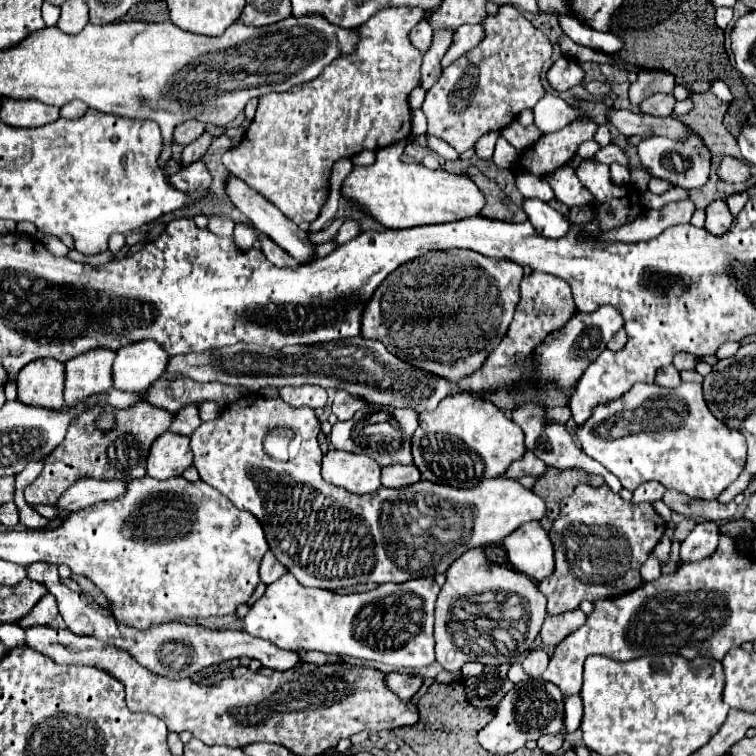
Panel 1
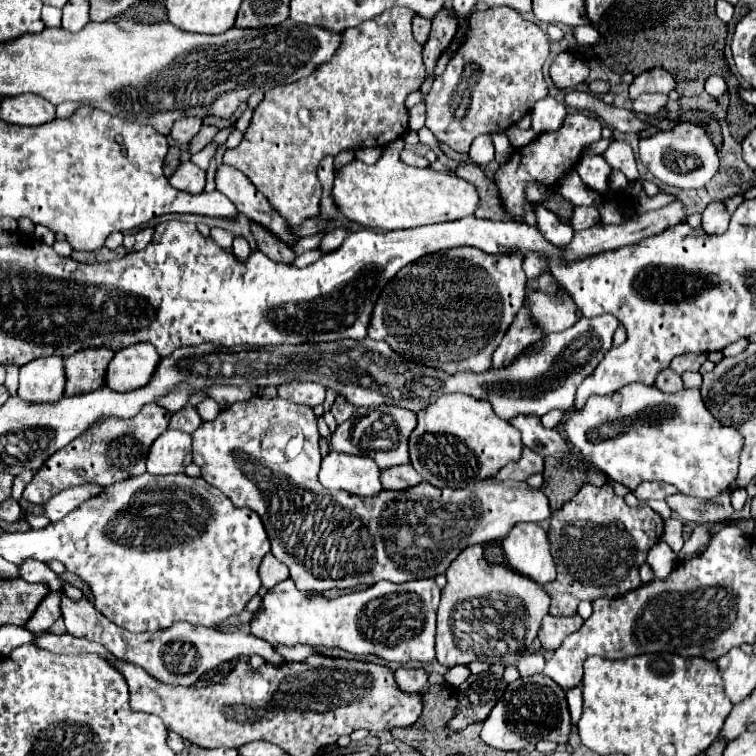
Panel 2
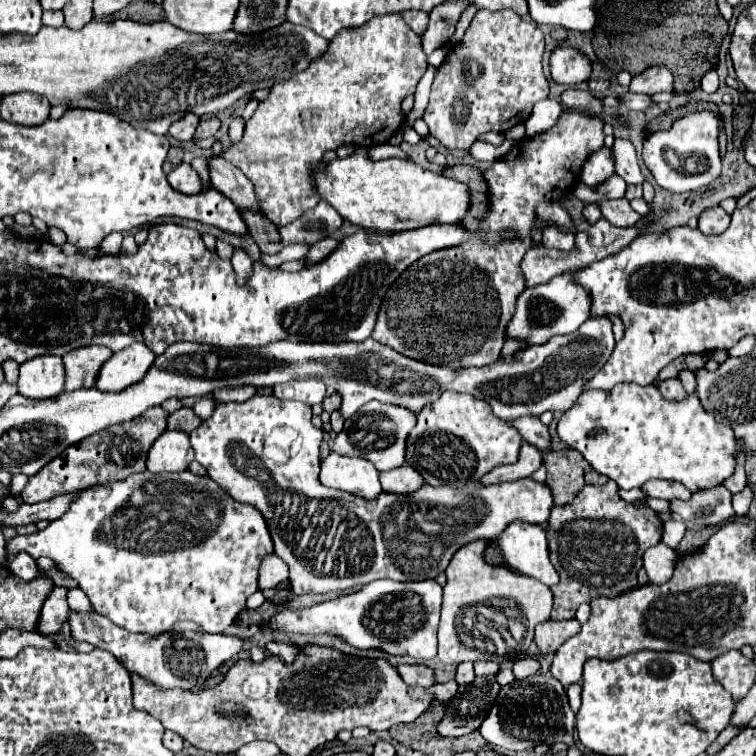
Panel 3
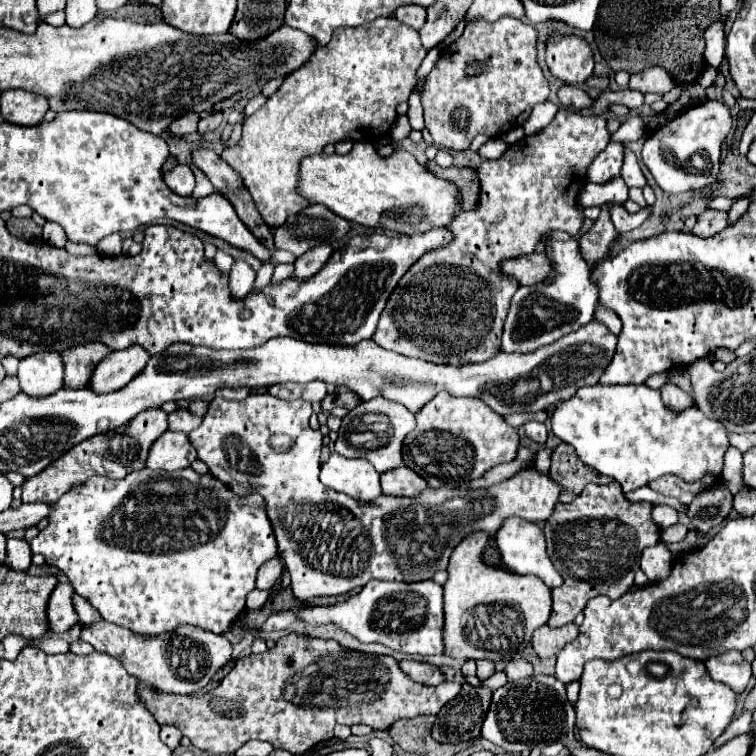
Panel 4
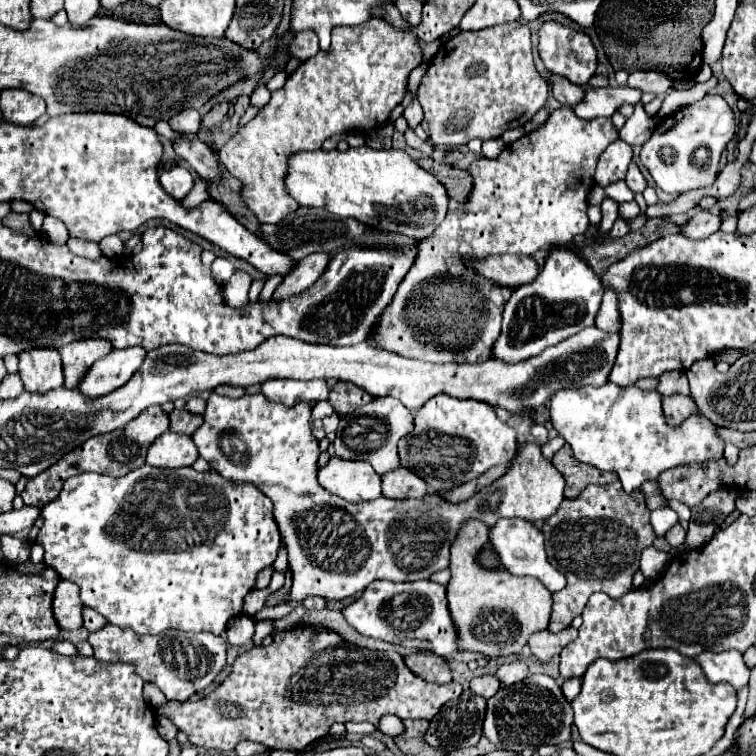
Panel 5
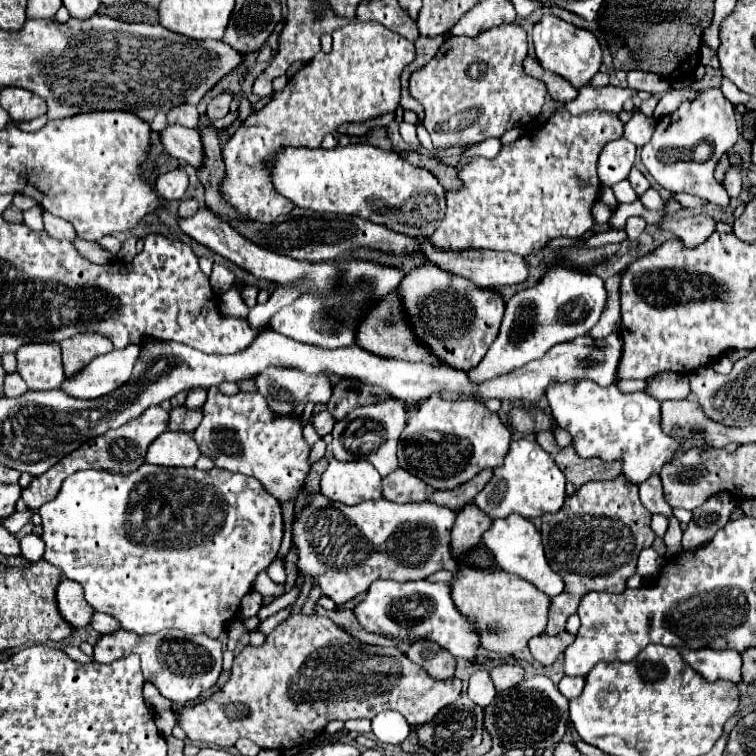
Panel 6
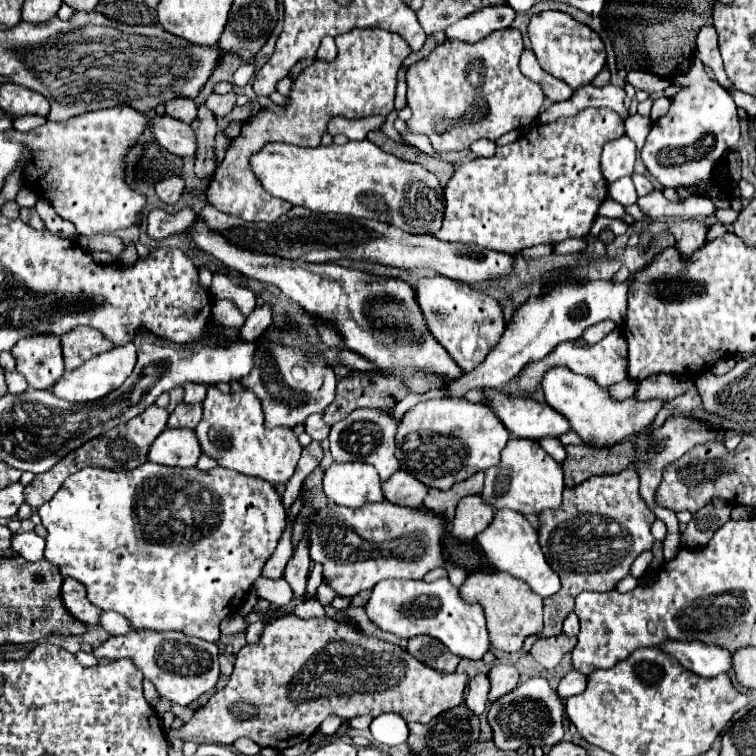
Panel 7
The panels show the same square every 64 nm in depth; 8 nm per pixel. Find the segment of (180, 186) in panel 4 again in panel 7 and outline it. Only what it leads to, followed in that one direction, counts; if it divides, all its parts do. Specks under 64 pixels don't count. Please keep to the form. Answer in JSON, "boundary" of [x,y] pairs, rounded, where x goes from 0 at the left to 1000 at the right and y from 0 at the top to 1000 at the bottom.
{"boundary":[[[228,233],[206,243],[206,257],[217,270],[233,270],[241,257],[241,249],[243,249],[243,238],[235,233]]]}

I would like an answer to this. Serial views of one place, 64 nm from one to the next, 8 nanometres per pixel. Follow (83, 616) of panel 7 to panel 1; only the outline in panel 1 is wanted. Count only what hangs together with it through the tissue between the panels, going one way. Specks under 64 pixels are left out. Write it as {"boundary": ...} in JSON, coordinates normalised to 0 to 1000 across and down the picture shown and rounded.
{"boundary":[[[63,783],[45,804],[37,815],[32,815],[29,820],[24,820],[24,825],[29,831],[40,831],[40,828],[58,828],[66,825],[69,817],[77,815],[77,802],[74,802],[74,791]]]}

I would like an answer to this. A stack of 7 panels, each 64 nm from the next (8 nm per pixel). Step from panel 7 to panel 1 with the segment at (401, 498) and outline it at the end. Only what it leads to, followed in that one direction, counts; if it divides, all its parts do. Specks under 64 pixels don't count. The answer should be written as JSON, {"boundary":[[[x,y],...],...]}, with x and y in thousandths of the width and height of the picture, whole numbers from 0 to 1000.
{"boundary":[[[511,616],[505,619],[505,643],[532,646],[540,640],[550,640],[556,635],[556,624],[550,616]]]}

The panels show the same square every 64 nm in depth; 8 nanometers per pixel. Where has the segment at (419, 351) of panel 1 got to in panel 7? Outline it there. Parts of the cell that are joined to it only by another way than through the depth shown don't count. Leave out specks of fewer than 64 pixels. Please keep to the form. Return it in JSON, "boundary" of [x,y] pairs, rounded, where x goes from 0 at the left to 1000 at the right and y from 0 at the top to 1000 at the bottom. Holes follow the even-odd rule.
{"boundary":[[[775,143],[772,148],[730,164],[712,164],[677,190],[659,193],[648,209],[627,209],[606,217],[590,243],[590,280],[577,315],[590,320],[635,323],[648,331],[680,336],[698,325],[735,323],[749,315],[775,312],[791,286],[794,270],[804,262],[804,241],[796,233],[796,193],[825,177],[823,156],[804,143]],[[587,365],[558,368],[553,376],[548,376],[548,381],[550,397],[563,418],[566,437],[595,466],[603,481],[614,492],[635,484],[640,479],[640,471],[651,466],[651,460],[667,442],[667,421],[656,397],[640,397],[632,384],[622,384],[619,378],[601,381],[601,370],[593,370]]]}

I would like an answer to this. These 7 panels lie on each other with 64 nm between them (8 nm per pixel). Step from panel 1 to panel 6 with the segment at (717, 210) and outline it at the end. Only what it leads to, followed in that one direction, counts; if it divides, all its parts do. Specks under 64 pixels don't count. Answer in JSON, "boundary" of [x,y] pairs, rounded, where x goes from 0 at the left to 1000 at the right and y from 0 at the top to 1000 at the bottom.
{"boundary":[[[899,286],[899,288],[881,288],[878,294],[873,294],[873,299],[878,304],[886,306],[894,310],[905,325],[915,328],[915,325],[923,325],[929,323],[942,307],[944,307],[944,299],[947,294],[939,288],[939,286]]]}

